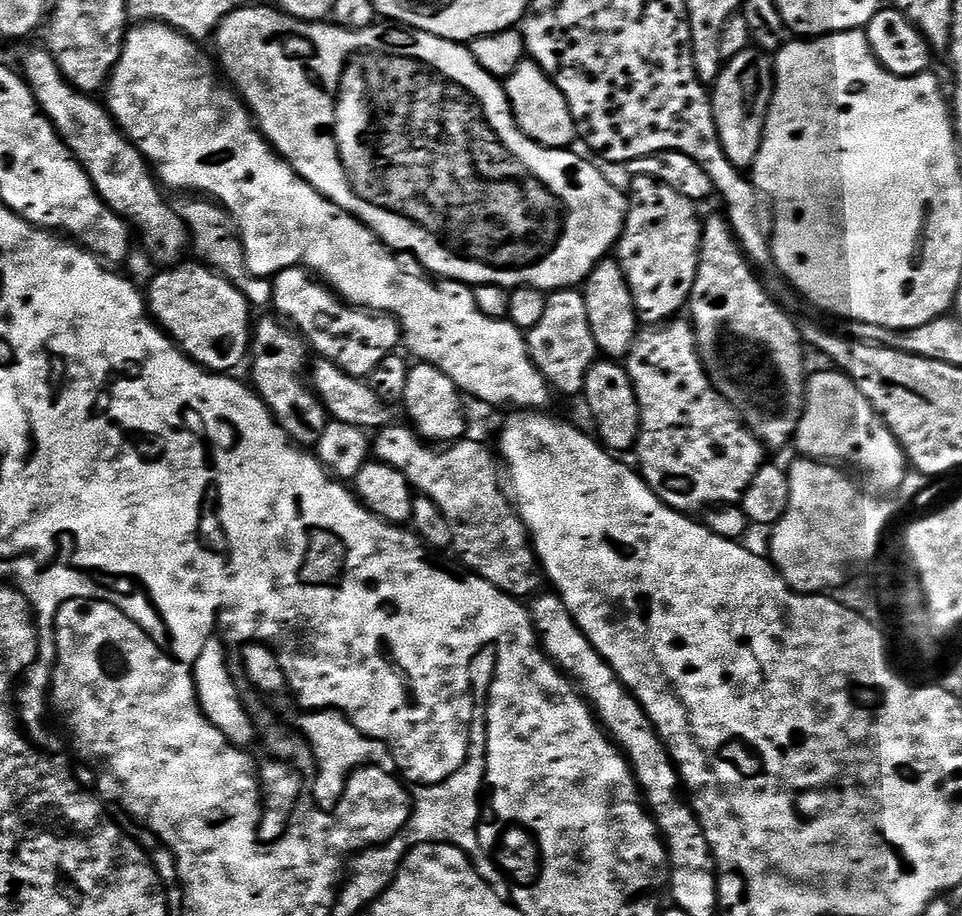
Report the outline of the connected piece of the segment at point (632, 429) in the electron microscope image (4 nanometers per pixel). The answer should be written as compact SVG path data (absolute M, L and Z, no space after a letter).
M600 358L593 364L592 368L586 374L584 383L583 399L588 399L588 408L592 411L592 416L596 419L596 432L601 444L613 454L624 454L620 452L631 453L636 446L636 439L640 436L640 403L638 394L632 385L632 379L628 373L627 367L623 363L617 362L612 358Z

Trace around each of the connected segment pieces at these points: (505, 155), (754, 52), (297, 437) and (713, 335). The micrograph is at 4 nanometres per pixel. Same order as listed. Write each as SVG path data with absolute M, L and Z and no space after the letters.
M249 6L234 10L216 29L215 40L216 48L220 51L218 64L223 75L230 81L231 87L240 93L265 140L276 149L278 155L284 157L303 180L313 184L342 211L362 221L389 249L417 256L425 273L469 286L497 284L509 290L540 288L551 294L562 288L583 285L596 265L617 247L620 233L624 231L624 221L628 219L629 197L626 192L624 196L622 189L615 188L604 177L598 165L583 160L576 150L546 148L531 140L516 125L505 85L472 57L471 47L417 28L389 26L384 22L377 22L370 28L342 28L335 22L299 20L276 6Z
M749 46L721 67L720 75L711 89L712 108L720 145L729 160L737 166L745 166L760 155L760 141L764 138L764 119L772 101L772 89L776 78L774 60L767 51Z
M264 316L261 320L259 317L254 324L254 335L250 340L251 383L282 430L292 439L293 445L315 446L326 430L330 417L309 377L308 380L304 377L304 367L308 364L308 356L310 357L310 345L295 328L283 319L272 316Z
M727 215L705 219L700 234L700 261L698 274L694 278L692 296L686 305L692 311L690 323L696 329L696 344L700 347L700 357L704 359L704 369L713 384L736 408L745 426L754 433L765 449L791 445L796 435L796 427L804 413L806 399L806 371L804 372L804 352L806 345L800 339L797 321L792 321L774 301L768 297L766 289L760 285L758 277L752 273L753 265L740 249L736 235L728 224Z

